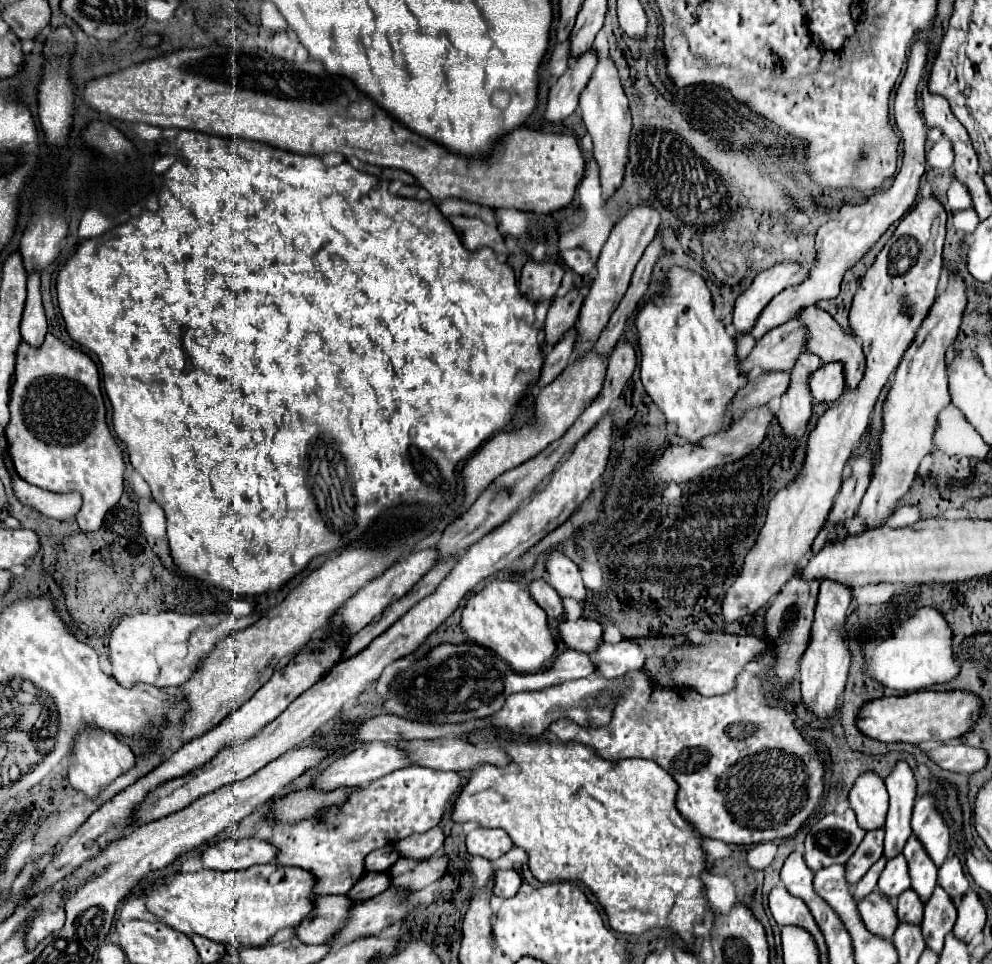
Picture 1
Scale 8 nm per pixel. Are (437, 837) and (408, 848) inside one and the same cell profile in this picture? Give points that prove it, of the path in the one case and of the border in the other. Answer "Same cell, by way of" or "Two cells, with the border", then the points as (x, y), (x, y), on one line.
Same cell, by way of (427, 851)

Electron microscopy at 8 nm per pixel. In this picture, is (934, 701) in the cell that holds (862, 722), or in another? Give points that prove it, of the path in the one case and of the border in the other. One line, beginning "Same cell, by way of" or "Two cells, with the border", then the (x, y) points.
Same cell, by way of (873, 725), (882, 722)

